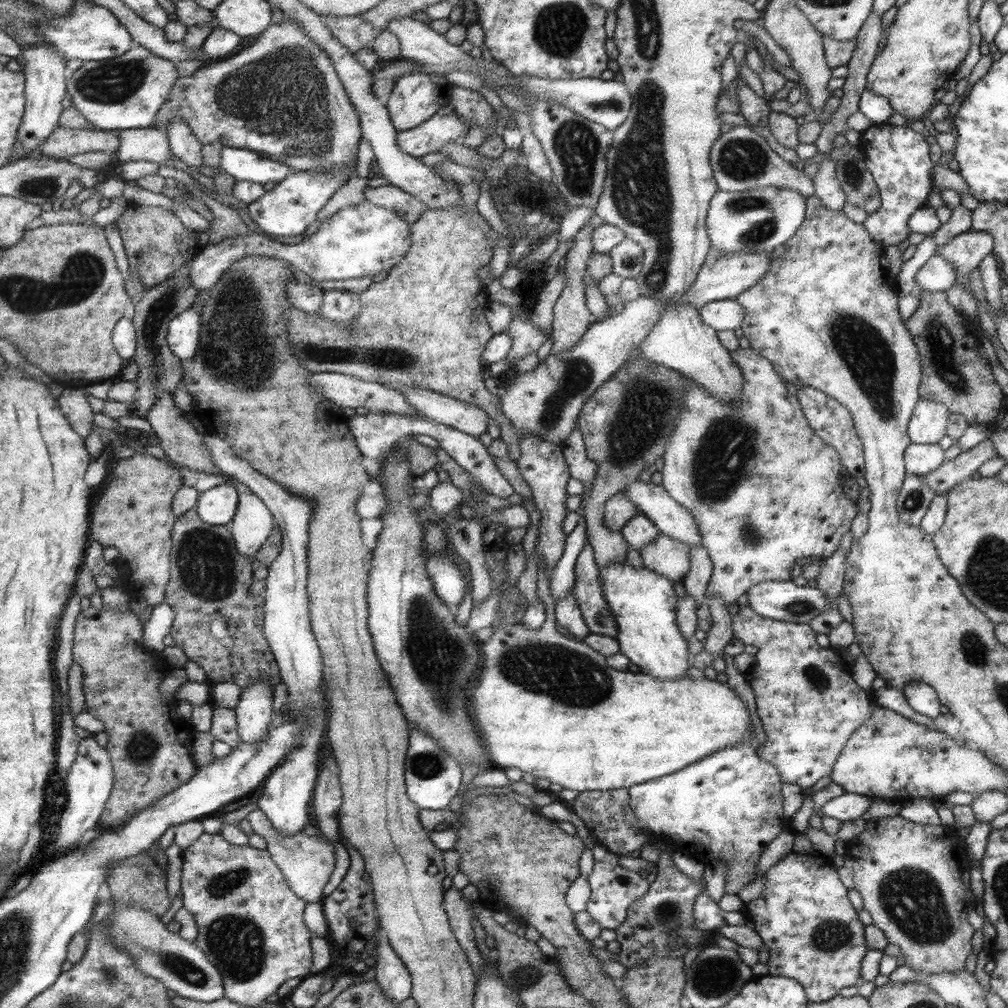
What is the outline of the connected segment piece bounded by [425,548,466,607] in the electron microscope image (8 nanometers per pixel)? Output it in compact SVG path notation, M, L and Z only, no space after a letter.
M445 549L443 557L430 557L428 554L425 570L431 576L435 592L439 598L446 604L457 606L466 591L465 582L459 573L459 568L451 560Z

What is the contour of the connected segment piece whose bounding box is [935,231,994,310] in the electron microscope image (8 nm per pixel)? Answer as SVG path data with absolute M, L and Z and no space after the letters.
M967 231L935 249L935 255L942 256L942 259L948 260L955 267L956 278L953 285L959 285L959 288L963 288L973 298L977 310L980 304L969 289L966 275L969 270L978 266L982 258L992 253L993 245L993 237L988 232Z

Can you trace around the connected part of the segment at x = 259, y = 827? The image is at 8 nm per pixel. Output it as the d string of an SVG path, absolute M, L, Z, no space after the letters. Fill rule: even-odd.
M260 809L253 810L246 815L246 820L253 829L253 834L259 835L265 840L266 851L270 853L274 863L282 871L286 883L294 891L295 896L301 897L306 903L320 902L323 898L322 888L335 868L333 845L327 841L307 837L303 832L299 832L291 837L281 837L273 827L271 822Z

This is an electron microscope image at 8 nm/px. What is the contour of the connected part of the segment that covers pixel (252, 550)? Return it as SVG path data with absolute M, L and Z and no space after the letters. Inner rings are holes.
M225 473L222 476L231 482L238 495L237 510L228 525L234 539L234 548L253 561L275 526L274 520L267 507L244 484Z

